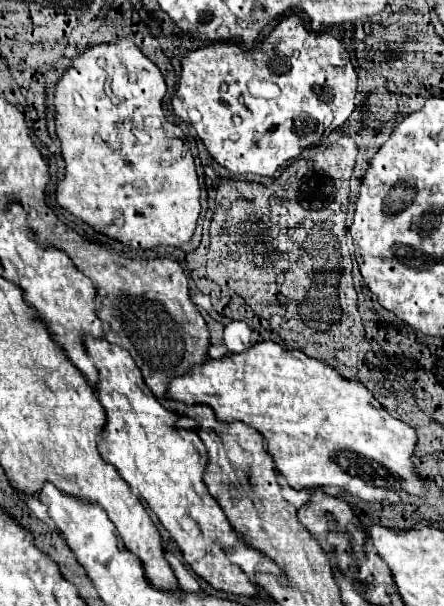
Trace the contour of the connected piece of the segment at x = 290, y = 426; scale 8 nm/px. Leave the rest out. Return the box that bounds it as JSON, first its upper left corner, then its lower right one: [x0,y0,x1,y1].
[165,341,425,501]

